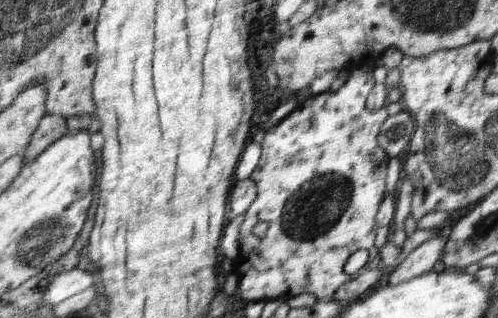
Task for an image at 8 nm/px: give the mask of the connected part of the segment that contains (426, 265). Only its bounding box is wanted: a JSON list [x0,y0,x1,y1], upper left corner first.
[388,234,447,287]

